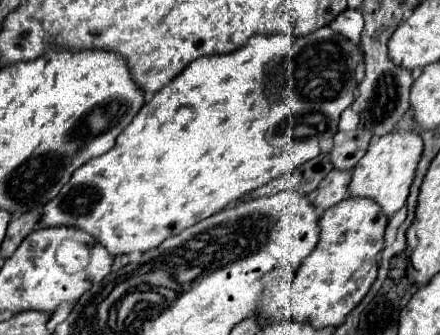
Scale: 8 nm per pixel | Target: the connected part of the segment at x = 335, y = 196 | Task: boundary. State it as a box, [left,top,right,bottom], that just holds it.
[313,169,351,211]

